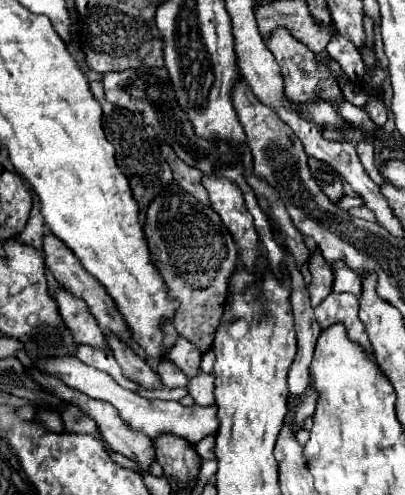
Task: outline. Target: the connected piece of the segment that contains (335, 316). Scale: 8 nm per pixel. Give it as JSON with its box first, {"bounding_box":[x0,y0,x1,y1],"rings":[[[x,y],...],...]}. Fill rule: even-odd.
{"bounding_box":[314,293,374,361],"rings":[[[330,293],[318,307],[314,307],[314,315],[316,315],[316,321],[320,323],[320,329],[328,329],[330,325],[334,323],[342,323],[346,327],[346,333],[352,341],[360,343],[364,347],[366,353],[372,355],[372,361],[374,361],[374,353],[372,353],[372,345],[368,341],[368,335],[364,331],[364,325],[360,323],[358,319],[358,297],[352,295],[352,293]]]}

